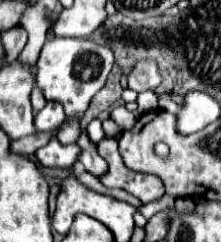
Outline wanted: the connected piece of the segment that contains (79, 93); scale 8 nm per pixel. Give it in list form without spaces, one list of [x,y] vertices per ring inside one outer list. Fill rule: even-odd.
[[[54,37],[54,39],[48,39],[40,51],[40,57],[36,61],[36,85],[42,89],[46,101],[58,101],[62,107],[64,107],[64,113],[72,119],[72,121],[66,121],[60,131],[58,131],[58,141],[64,143],[64,145],[76,143],[82,129],[80,129],[80,119],[82,119],[82,113],[88,109],[90,105],[90,99],[104,87],[106,83],[106,77],[108,73],[112,71],[112,65],[114,65],[114,59],[110,57],[114,55],[108,47],[102,47],[94,41],[88,41],[88,39],[60,39],[60,37]],[[82,55],[98,55],[96,59],[96,65],[92,67],[92,63],[74,63],[74,61]]]

